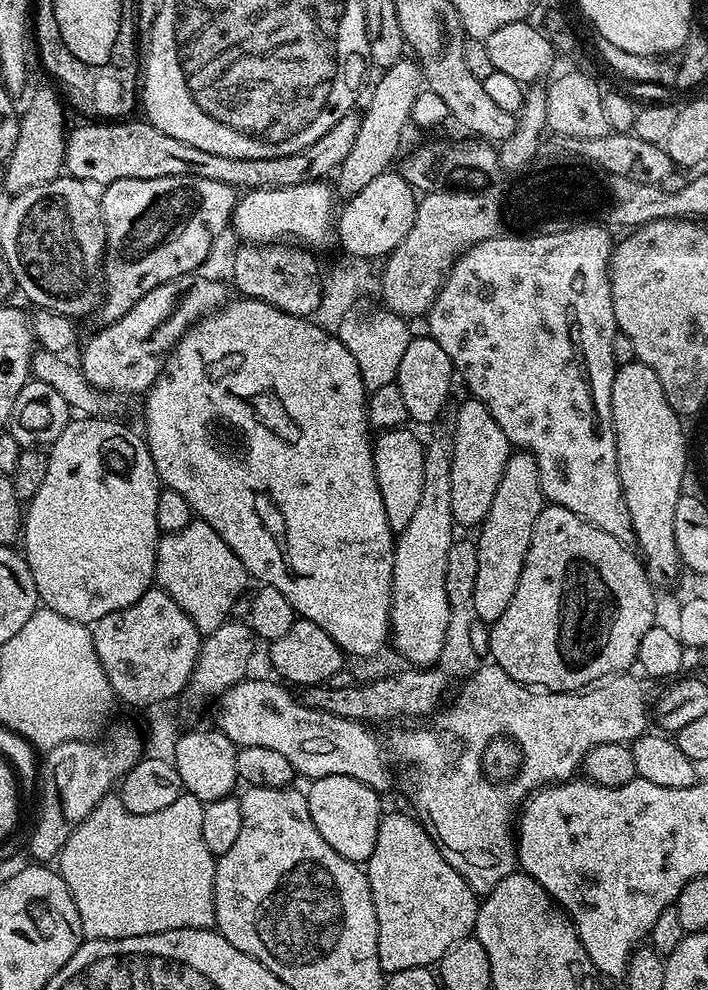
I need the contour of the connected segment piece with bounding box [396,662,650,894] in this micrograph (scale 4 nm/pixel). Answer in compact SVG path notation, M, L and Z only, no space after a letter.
M495 662L481 663L475 669L476 673L469 678L464 684L464 689L456 696L453 704L445 703L431 717L430 722L425 728L416 728L420 726L412 726L409 732L404 732L396 740L396 752L408 764L416 767L416 772L412 772L408 776L408 781L404 784L404 792L408 795L408 800L412 803L411 811L415 813L425 830L430 834L430 838L439 846L441 854L446 858L446 862L450 862L450 866L454 866L466 878L468 885L478 894L487 894L494 890L494 886L498 886L498 882L502 882L504 876L509 876L511 872L517 871L518 857L516 855L516 836L514 835L514 825L518 820L518 813L525 800L534 792L539 792L541 788L563 782L573 775L572 772L581 767L584 758L587 756L591 748L597 748L603 744L628 744L638 739L639 736L647 733L650 726L650 700L648 704L648 692L644 689L645 681L639 675L633 674L617 674L611 678L605 679L603 682L597 683L595 686L589 687L587 690L579 692L549 692L547 690L537 690L531 686L519 684L514 678L510 678L510 674L506 674L506 670L502 670Z

